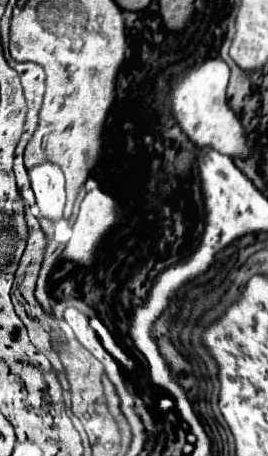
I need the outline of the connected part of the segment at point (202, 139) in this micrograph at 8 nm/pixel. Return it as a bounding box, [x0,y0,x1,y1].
[170,57,250,157]

